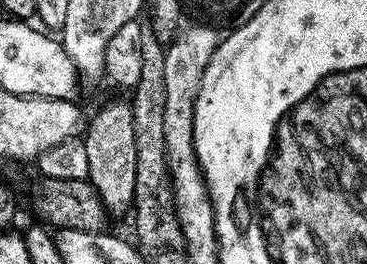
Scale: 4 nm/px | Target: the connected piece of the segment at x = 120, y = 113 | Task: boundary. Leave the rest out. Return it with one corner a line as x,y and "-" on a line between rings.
110,100
84,128
84,143
88,150
88,179
100,202
111,217
131,211
136,190
136,133
132,127
132,110
123,100

